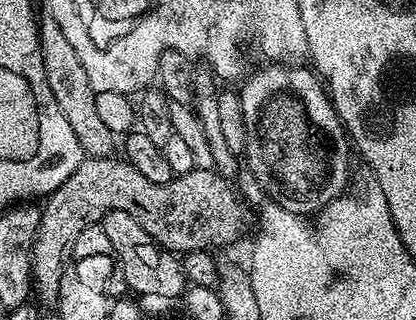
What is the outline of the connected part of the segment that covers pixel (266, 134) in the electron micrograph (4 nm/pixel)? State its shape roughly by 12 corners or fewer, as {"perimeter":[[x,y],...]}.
{"perimeter":[[268,63],[238,89],[243,160],[275,204],[315,215],[354,149],[327,88]]}

